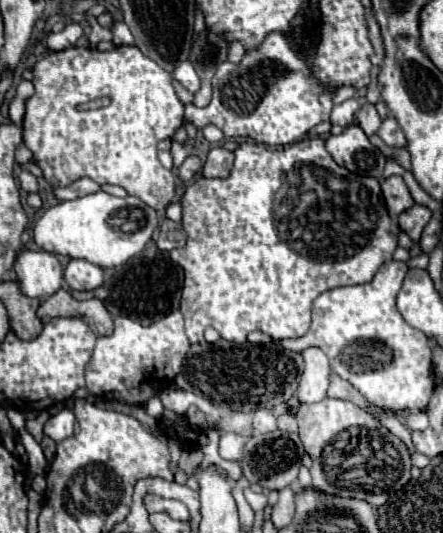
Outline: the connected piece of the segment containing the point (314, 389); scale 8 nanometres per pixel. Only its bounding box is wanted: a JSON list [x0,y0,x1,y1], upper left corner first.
[297,348,331,402]

